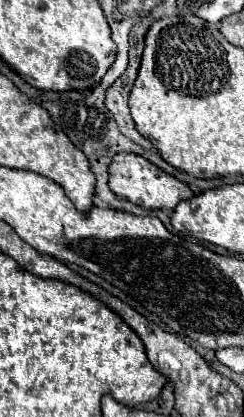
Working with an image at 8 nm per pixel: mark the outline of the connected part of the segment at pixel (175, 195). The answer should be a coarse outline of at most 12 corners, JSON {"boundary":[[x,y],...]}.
{"boundary":[[134,153],[114,155],[108,185],[142,209],[194,197]]}

